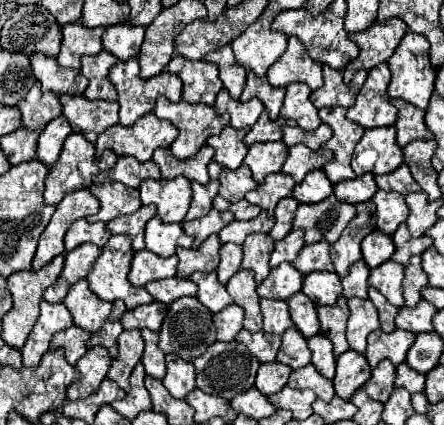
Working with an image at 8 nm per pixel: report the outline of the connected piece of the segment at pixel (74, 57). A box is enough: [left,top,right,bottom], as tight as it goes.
[58,23,104,69]

